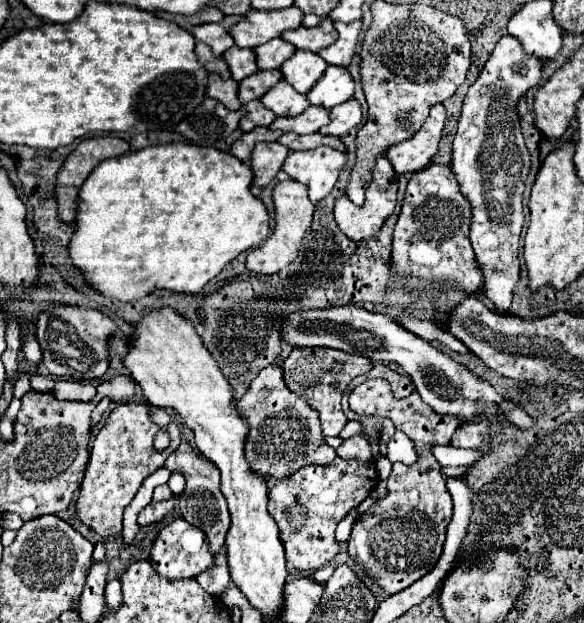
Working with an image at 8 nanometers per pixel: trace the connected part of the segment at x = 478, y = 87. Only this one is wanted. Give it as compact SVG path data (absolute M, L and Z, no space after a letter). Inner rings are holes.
M502 36L490 54L478 80L470 86L458 132L454 136L452 170L458 186L472 206L470 242L478 264L482 266L482 294L494 302L504 314L512 304L512 292L518 282L518 242L524 226L522 194L530 172L530 154L518 124L518 98L540 82L542 62L522 50L522 42L514 36Z

